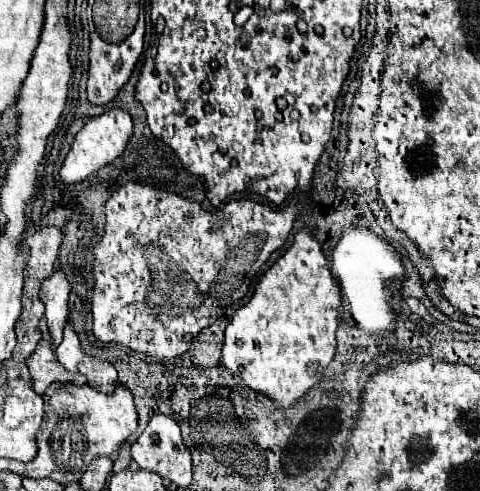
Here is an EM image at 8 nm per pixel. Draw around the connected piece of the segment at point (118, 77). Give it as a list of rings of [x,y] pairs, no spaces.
[[[140,21],[130,37],[126,37],[120,43],[106,43],[92,31],[90,35],[90,65],[88,65],[88,101],[92,105],[106,105],[110,103],[120,87],[130,79],[134,65],[138,63],[138,57],[144,49],[144,23]]]

